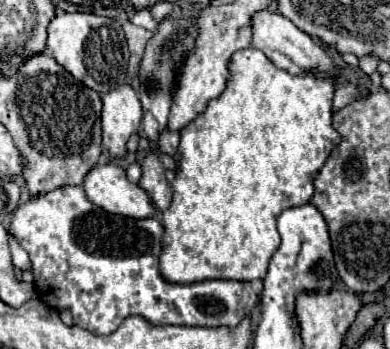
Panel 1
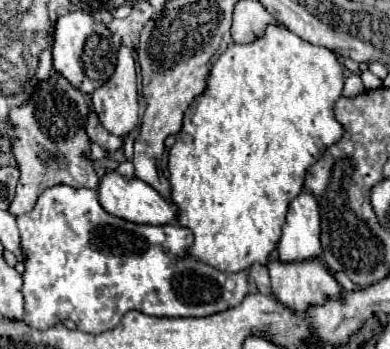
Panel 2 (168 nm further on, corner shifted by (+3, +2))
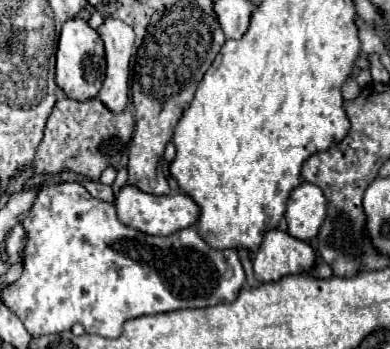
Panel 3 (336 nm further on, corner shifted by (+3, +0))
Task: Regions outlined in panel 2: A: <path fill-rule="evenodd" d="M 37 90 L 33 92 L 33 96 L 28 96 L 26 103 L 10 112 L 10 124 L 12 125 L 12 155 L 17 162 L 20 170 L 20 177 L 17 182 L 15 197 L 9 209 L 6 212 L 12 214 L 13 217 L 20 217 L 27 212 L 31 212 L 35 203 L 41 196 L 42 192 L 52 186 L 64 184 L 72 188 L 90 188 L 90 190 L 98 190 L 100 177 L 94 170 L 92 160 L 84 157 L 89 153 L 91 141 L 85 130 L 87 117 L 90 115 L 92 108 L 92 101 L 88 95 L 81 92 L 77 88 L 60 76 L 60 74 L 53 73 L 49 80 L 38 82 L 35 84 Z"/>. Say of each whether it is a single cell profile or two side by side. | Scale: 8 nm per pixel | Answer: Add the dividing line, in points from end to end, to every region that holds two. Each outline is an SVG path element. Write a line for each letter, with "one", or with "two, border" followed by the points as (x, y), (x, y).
A: one

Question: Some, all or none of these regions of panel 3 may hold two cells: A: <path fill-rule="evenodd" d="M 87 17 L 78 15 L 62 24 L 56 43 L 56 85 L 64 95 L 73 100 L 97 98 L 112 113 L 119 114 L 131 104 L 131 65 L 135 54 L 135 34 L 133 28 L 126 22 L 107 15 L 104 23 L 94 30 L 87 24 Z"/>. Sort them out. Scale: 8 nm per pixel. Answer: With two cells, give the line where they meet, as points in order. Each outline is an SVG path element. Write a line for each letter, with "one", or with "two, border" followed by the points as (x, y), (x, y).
A: two, border (97, 30), (96, 32), (103, 42), (106, 66), (102, 86), (96, 93), (96, 97)

